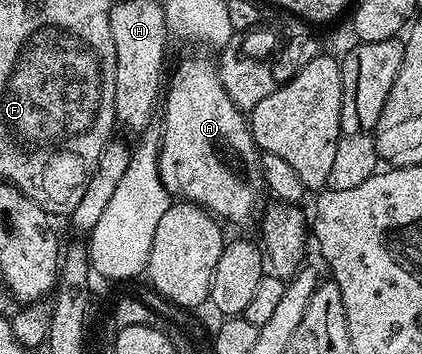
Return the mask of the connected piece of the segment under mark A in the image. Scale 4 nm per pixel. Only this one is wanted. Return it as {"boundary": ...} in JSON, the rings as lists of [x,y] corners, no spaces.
{"boundary":[[[191,54],[191,62],[185,62],[183,59],[178,61],[181,66],[191,66],[191,98],[187,94],[187,90],[181,90],[181,88],[187,88],[187,86],[177,86],[168,83],[165,88],[165,98],[167,95],[167,101],[162,101],[161,110],[163,108],[163,128],[161,127],[161,139],[158,143],[159,146],[159,177],[161,182],[165,186],[165,190],[172,197],[178,198],[180,201],[188,204],[197,204],[204,212],[210,212],[212,216],[218,218],[220,221],[226,222],[228,220],[231,224],[247,224],[255,216],[255,211],[264,207],[263,194],[268,191],[266,180],[262,174],[262,162],[260,160],[260,151],[258,146],[255,145],[255,139],[251,133],[251,125],[248,117],[244,115],[242,111],[230,100],[228,94],[225,92],[225,88],[222,85],[221,78],[219,77],[219,69],[214,59],[210,60],[207,56],[201,56],[201,54]]]}

